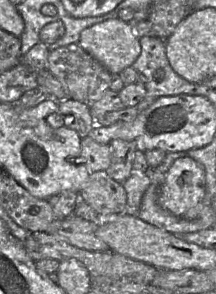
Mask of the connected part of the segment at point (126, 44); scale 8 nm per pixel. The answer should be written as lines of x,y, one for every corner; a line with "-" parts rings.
117,18
85,28
78,45
111,74
120,74
132,66
141,53
139,36
134,28

